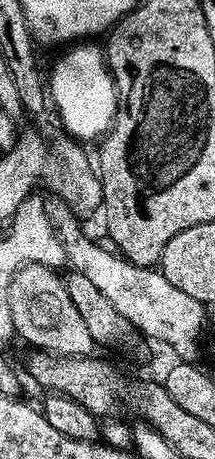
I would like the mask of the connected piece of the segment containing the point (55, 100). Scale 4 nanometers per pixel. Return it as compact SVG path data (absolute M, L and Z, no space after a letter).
M77 42L72 45L53 64L53 69L47 72L47 95L55 109L55 116L61 119L61 124L66 128L68 135L74 141L86 142L85 140L96 141L104 137L109 127L113 125L113 119L117 113L117 87L113 84L113 73L109 71L109 66L105 62L104 51L97 48L93 42Z

